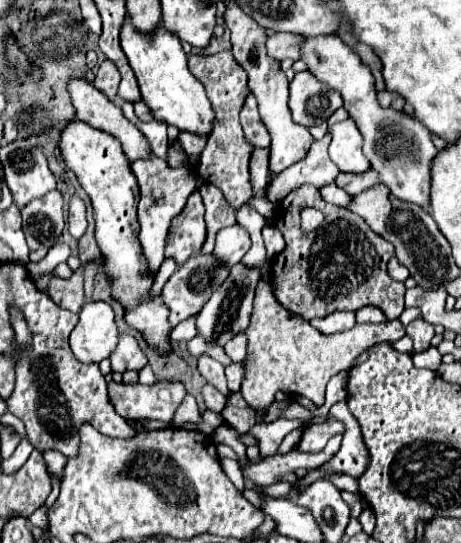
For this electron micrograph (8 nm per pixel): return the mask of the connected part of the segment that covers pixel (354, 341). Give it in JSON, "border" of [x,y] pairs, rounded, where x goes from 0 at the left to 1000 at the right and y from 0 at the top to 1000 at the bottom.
{"border":[[[577,517],[555,529],[538,599],[542,635],[538,657],[529,665],[534,687],[525,702],[525,731],[555,757],[577,753],[586,738],[594,738],[594,727],[603,720],[655,727],[677,742],[698,746],[707,705],[720,691],[759,680],[772,669],[777,654],[798,639],[833,628],[859,628],[863,606],[876,606],[863,587],[850,587],[837,595],[772,595],[746,613],[703,617],[659,587],[625,587],[625,575],[629,573],[599,552],[590,529]]]}

